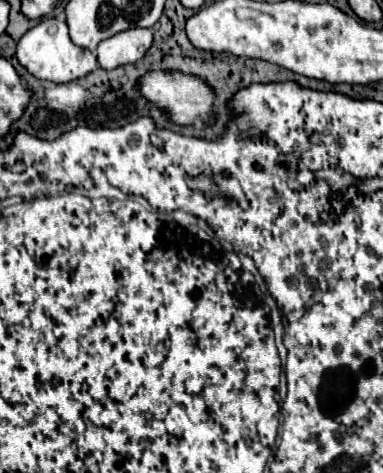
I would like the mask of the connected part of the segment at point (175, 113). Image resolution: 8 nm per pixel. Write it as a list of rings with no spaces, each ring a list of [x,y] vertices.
[[[152,71],[140,79],[140,93],[148,97],[148,101],[152,101],[156,107],[168,109],[172,113],[172,119],[180,125],[194,125],[196,121],[212,123],[212,107],[214,107],[212,89],[208,89],[208,85],[204,85],[204,81],[200,81],[198,77],[188,77],[176,71],[172,73]]]

